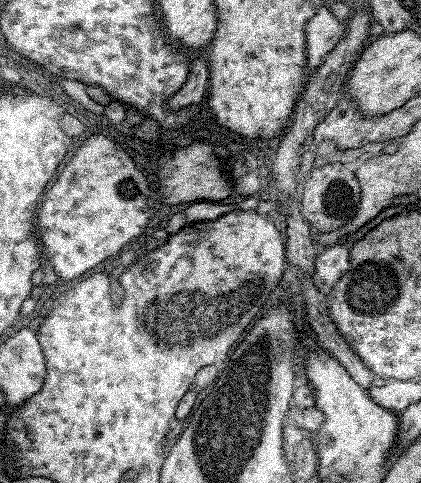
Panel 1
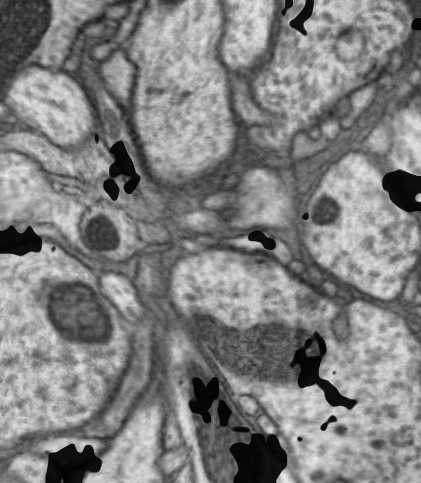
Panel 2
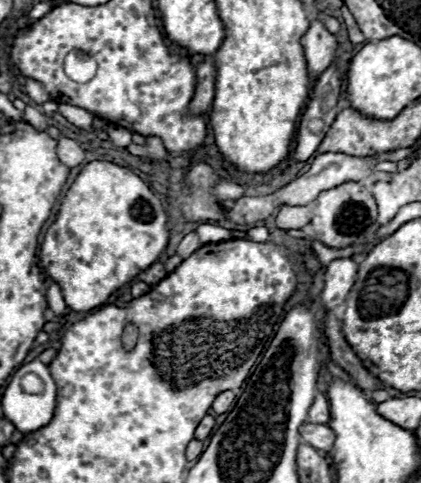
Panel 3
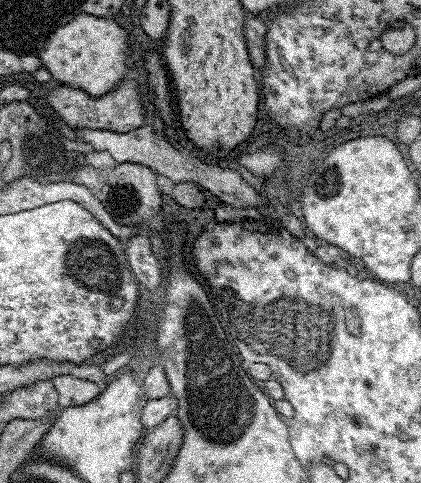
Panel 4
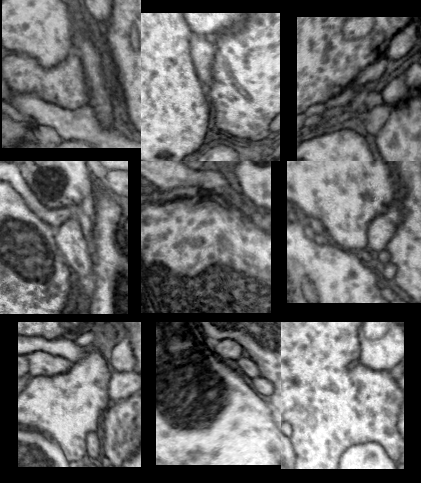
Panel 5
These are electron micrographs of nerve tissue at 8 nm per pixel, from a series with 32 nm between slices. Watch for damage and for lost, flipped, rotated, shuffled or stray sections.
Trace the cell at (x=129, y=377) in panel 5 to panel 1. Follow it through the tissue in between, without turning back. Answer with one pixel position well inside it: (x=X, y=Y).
(x=311, y=419)

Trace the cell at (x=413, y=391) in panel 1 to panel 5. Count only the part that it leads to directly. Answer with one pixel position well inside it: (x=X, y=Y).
(x=42, y=364)

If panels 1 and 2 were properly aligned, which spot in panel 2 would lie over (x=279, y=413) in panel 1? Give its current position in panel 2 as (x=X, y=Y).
(x=191, y=451)

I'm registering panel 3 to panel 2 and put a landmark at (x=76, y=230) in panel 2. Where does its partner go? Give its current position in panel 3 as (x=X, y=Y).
(x=380, y=211)

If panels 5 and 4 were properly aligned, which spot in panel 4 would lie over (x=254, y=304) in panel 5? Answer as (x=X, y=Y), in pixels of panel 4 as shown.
(x=316, y=326)

